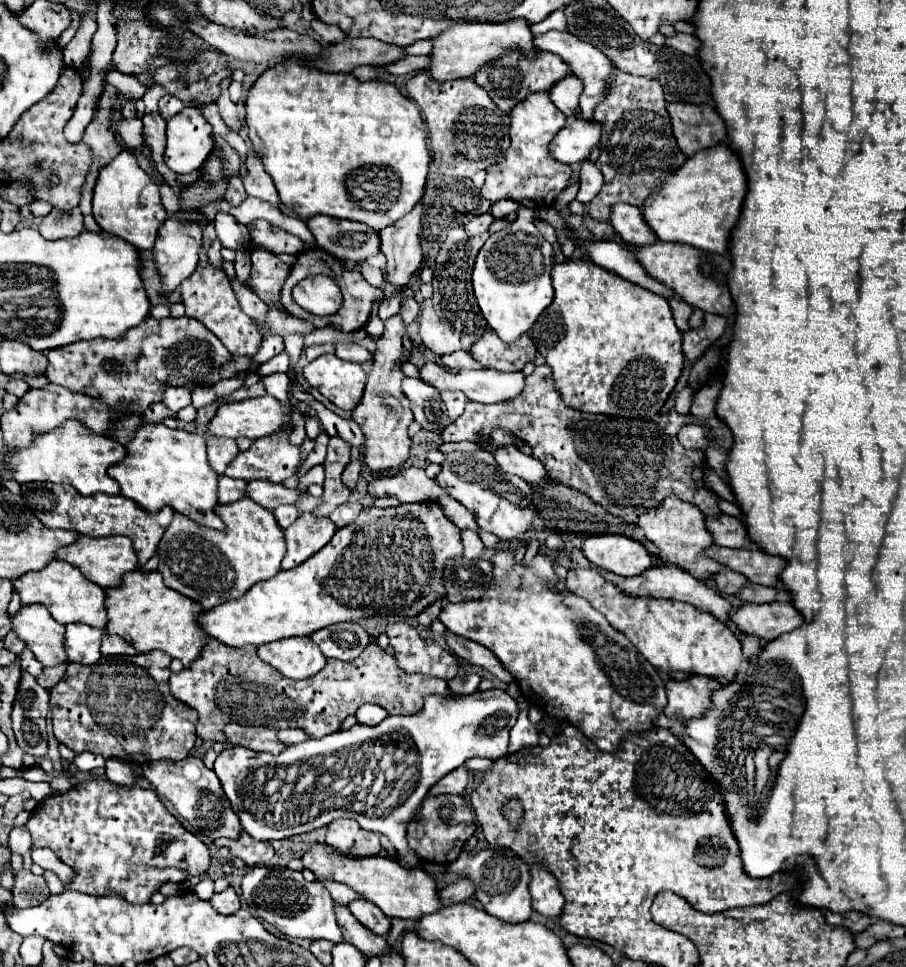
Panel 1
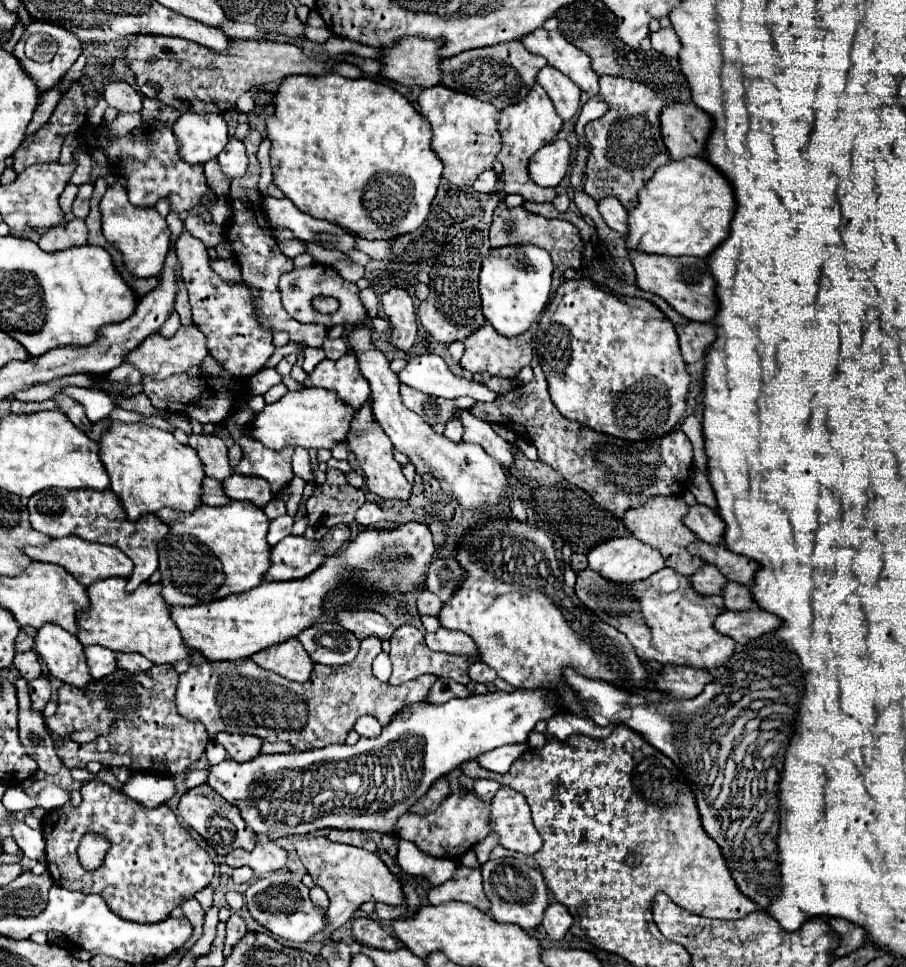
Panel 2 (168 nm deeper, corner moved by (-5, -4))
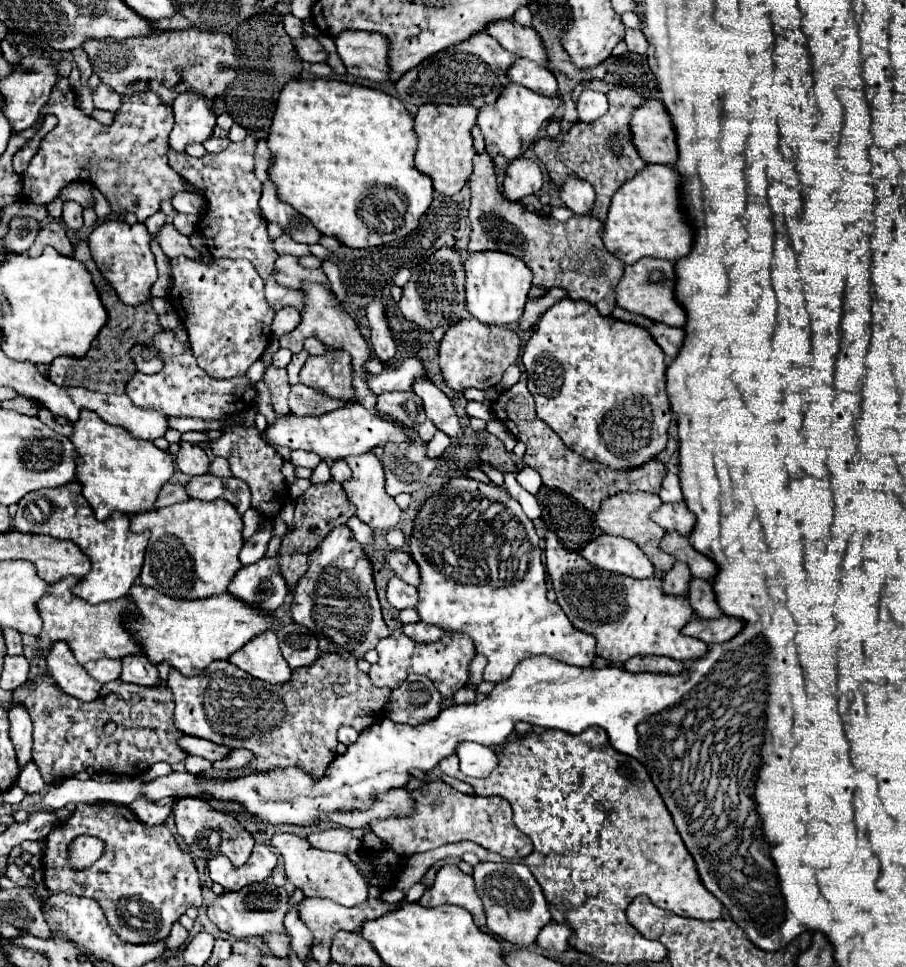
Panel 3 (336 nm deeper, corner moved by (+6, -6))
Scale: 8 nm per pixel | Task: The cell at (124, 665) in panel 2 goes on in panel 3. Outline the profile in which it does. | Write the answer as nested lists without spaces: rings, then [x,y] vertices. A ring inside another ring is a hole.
[[[132,654],[122,658],[122,682],[140,684],[140,686],[156,686],[160,684],[158,670],[154,664],[146,660],[144,654]]]

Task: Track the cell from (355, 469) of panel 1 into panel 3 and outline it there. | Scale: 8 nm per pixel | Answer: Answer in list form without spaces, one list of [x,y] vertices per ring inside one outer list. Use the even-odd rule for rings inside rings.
[[[336,460],[332,466],[330,466],[330,472],[332,472],[332,480],[336,480],[336,482],[344,482],[344,480],[348,480],[350,478],[350,468],[348,468],[348,464],[344,462],[344,460]]]

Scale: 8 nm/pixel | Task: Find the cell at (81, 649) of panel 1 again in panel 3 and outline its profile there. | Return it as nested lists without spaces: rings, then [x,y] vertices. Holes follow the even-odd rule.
[[[100,658],[100,660],[94,660],[94,662],[88,662],[84,664],[86,672],[106,684],[106,682],[112,682],[112,680],[118,680],[120,678],[120,660],[110,660],[110,658]]]

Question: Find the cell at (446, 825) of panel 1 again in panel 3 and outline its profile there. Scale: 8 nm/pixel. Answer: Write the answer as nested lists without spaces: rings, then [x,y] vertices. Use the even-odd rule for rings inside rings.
[[[434,780],[414,790],[412,800],[416,806],[410,816],[372,820],[370,824],[372,832],[404,858],[462,840],[472,840],[504,858],[518,860],[532,854],[532,840],[514,826],[512,808],[500,796],[468,796],[440,780]]]

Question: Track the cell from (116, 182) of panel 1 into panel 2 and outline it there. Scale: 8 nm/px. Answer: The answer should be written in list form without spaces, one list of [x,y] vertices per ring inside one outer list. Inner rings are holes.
[[[117,178],[115,184],[107,188],[101,200],[101,218],[103,218],[103,234],[117,250],[123,252],[127,270],[139,278],[159,276],[163,268],[163,260],[169,252],[171,230],[165,218],[155,208],[143,210],[143,208],[133,208],[129,204],[127,190],[123,190],[123,178]]]

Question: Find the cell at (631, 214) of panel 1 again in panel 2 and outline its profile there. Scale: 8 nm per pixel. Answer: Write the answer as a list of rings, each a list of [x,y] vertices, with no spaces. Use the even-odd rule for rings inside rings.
[[[605,198],[597,204],[603,220],[607,222],[609,228],[613,228],[615,232],[619,232],[621,236],[627,236],[627,210],[619,204],[617,198]]]

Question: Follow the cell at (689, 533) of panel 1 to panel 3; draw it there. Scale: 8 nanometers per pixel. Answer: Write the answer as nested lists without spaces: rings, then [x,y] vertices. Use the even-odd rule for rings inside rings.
[[[616,492],[614,496],[602,500],[600,510],[594,512],[594,520],[596,520],[596,524],[598,524],[598,528],[602,532],[614,534],[614,536],[624,536],[624,538],[636,542],[642,548],[642,552],[650,558],[654,568],[658,572],[666,572],[666,570],[672,568],[672,564],[676,560],[660,550],[658,544],[660,544],[662,536],[666,534],[666,530],[650,520],[650,514],[656,508],[660,508],[660,504],[662,504],[662,500],[658,498],[658,494],[648,494],[648,492]]]

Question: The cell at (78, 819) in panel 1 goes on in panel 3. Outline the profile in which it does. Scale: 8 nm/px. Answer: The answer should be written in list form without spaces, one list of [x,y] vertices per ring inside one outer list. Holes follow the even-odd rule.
[[[78,804],[72,818],[46,838],[44,882],[54,894],[68,892],[94,898],[104,910],[112,930],[120,940],[128,940],[128,944],[166,940],[172,924],[190,906],[202,906],[198,870],[192,856],[180,850],[166,824],[146,826],[136,816],[130,820],[126,810],[128,808],[116,804]],[[80,834],[96,836],[104,842],[102,856],[84,870],[76,870],[68,860],[68,846]]]

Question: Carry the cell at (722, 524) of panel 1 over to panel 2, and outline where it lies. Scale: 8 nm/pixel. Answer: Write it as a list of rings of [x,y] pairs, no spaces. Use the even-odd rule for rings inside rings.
[[[695,504],[695,506],[689,508],[683,522],[703,542],[707,542],[707,544],[723,544],[725,522],[723,522],[723,518],[719,518],[719,514],[713,508],[703,506],[703,504]]]

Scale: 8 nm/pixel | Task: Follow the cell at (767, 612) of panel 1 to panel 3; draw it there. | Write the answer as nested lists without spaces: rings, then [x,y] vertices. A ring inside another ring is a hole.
[[[694,616],[684,628],[682,634],[698,638],[706,644],[716,644],[716,642],[728,642],[732,636],[736,636],[742,630],[742,622],[736,618],[720,616],[716,620],[704,620]]]

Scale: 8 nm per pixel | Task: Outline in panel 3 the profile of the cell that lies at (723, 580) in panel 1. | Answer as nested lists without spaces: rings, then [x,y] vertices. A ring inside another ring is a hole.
[[[676,562],[668,572],[662,574],[662,590],[666,594],[684,596],[688,592],[688,582],[692,574],[684,562]]]

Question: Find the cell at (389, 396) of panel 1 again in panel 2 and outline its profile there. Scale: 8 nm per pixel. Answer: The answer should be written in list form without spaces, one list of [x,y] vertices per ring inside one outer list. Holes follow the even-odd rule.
[[[371,400],[357,410],[355,414],[355,422],[351,422],[351,434],[349,434],[349,450],[355,452],[365,476],[367,476],[367,490],[371,490],[373,494],[377,494],[383,500],[407,500],[411,494],[411,484],[407,482],[407,478],[403,476],[403,466],[395,460],[393,456],[393,444],[391,440],[385,436],[383,428],[379,426],[379,422],[375,422],[375,416],[371,414]]]

